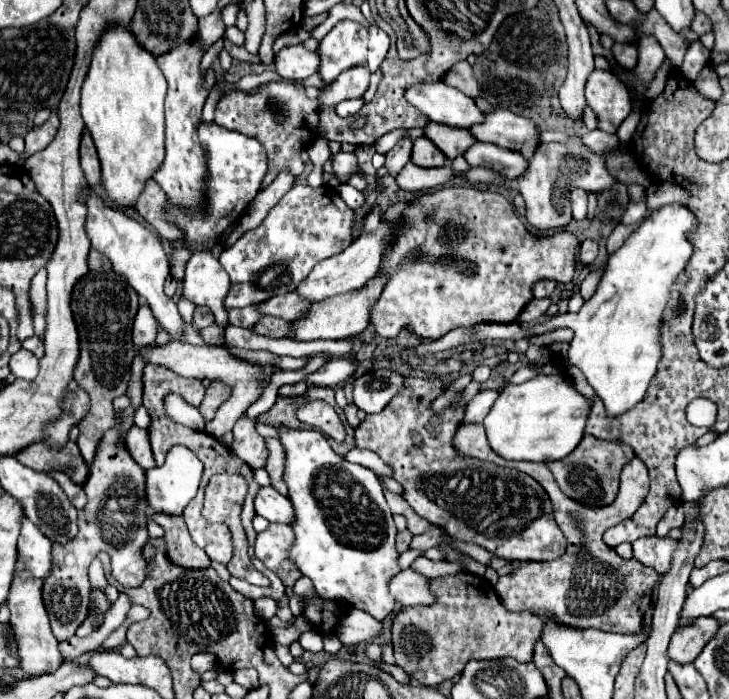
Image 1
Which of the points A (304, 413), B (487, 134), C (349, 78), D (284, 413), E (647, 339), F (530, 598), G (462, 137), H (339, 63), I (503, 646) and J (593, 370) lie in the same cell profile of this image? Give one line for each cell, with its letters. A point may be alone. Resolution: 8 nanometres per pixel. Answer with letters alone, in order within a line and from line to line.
A
B
C
D
E J
F
G
H
I

